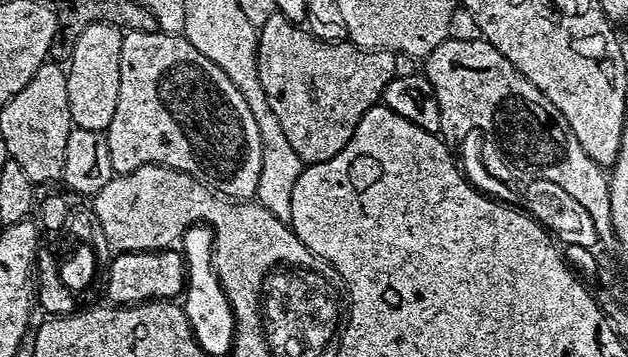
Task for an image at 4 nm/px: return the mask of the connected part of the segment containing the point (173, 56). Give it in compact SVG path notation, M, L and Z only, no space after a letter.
M159 30L123 34L120 97L116 97L116 113L112 113L112 121L104 134L115 175L127 175L144 165L156 165L183 171L193 179L202 180L219 196L234 201L250 201L258 194L262 142L256 117L252 117L252 109L240 89L181 34L163 35Z

